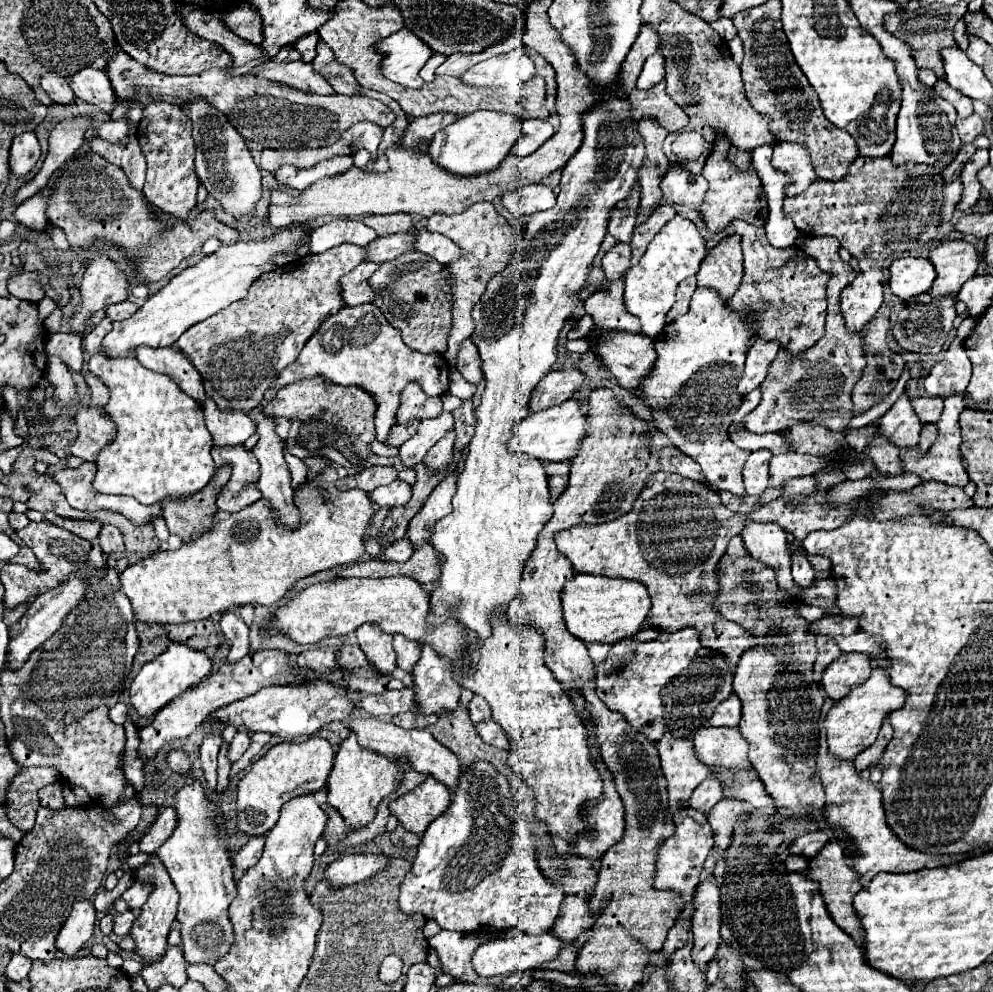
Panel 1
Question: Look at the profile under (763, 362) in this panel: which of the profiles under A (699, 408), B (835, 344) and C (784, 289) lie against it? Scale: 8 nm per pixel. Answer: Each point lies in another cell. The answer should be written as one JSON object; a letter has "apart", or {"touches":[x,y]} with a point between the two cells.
{"A":{"touches":[743,370]},"B":{"touches":[769,366]},"C":{"touches":[771,339]}}

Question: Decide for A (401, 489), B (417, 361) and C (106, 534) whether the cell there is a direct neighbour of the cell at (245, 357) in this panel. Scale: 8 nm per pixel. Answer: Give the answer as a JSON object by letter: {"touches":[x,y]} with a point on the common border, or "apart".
{"A":"apart","B":{"touches":[305,344]},"C":"apart"}

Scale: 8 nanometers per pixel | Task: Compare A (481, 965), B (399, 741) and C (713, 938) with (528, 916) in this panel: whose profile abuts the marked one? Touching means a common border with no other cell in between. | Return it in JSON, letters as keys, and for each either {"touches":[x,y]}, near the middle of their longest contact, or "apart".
{"A":{"touches":[535,935]},"B":{"touches":[458,780]},"C":"apart"}

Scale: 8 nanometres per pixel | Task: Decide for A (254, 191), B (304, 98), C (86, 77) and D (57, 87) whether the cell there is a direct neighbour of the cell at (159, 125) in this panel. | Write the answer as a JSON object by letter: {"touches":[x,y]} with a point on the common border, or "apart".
{"A":{"touches":[193,141]},"B":{"touches":[164,102]},"C":"apart","D":"apart"}

